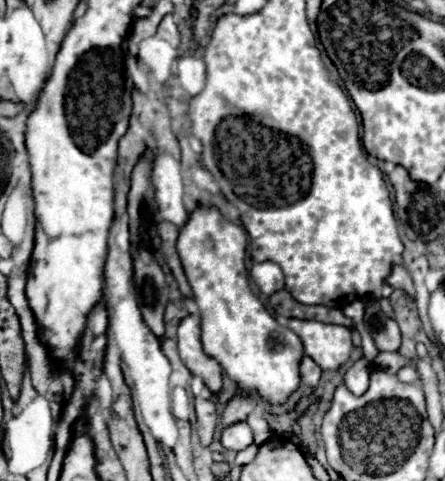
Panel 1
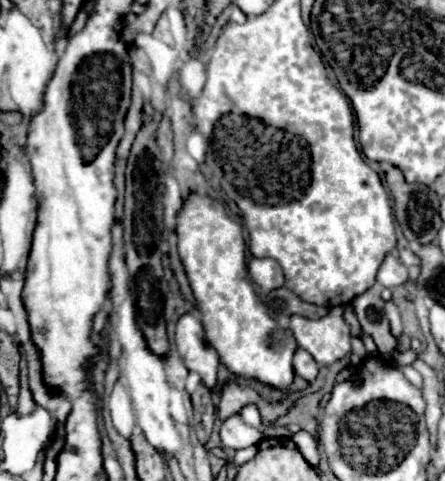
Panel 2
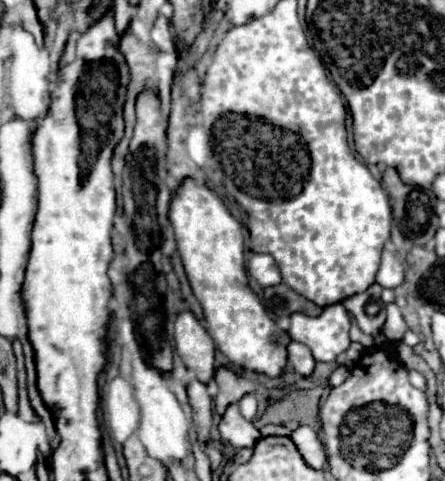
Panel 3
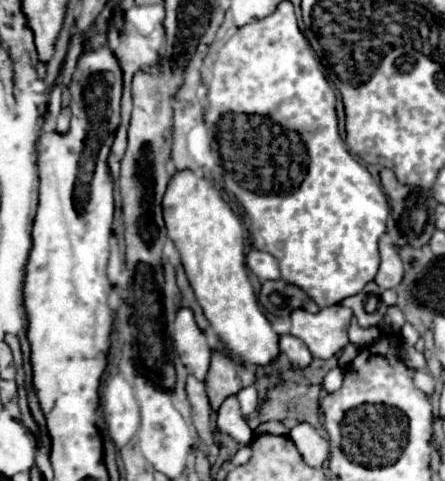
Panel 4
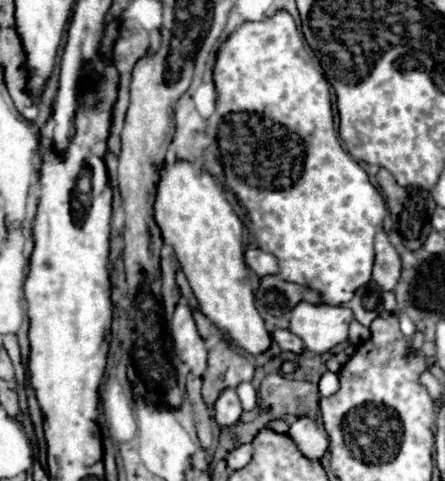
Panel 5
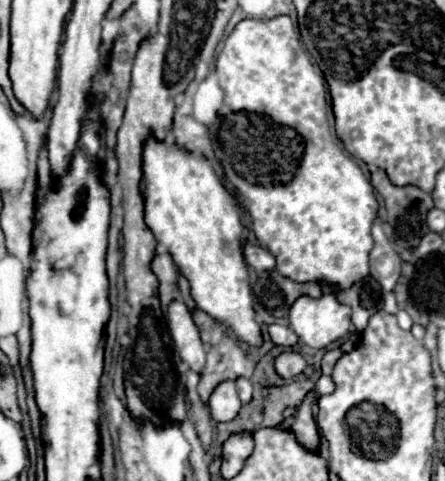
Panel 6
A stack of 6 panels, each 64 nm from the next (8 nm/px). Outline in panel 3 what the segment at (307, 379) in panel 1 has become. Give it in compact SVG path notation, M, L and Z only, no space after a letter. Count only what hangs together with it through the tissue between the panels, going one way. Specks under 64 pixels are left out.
M292 340L288 344L288 362L302 376L310 376L314 370L314 364L316 364L312 352L308 352L308 348L304 348L304 344L300 344L296 340Z

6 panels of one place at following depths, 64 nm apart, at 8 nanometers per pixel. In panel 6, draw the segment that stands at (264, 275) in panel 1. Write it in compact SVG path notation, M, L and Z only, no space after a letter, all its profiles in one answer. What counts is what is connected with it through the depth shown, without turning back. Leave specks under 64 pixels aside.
M246 244L246 246L244 246L244 260L246 260L246 264L248 264L250 268L254 268L254 270L258 270L258 272L262 272L262 270L272 270L272 268L276 266L274 256L272 256L266 248L262 248L262 246L258 246L258 244Z

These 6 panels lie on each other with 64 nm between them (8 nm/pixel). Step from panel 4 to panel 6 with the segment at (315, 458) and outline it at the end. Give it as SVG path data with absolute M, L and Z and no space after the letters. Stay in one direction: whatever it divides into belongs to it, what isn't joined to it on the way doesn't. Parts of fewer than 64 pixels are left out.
M316 390L308 392L308 396L304 398L304 404L300 404L300 408L298 408L296 422L290 428L298 436L300 444L306 446L308 450L320 448L320 434L318 434L318 426L314 422L314 410L312 410L314 402L316 402Z

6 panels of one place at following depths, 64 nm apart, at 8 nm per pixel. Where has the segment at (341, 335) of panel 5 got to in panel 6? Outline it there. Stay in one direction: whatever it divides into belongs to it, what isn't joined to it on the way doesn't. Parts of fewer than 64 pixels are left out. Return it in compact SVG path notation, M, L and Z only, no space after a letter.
M334 294L320 298L300 296L290 308L290 328L310 348L326 348L330 342L348 336L350 332L350 308L340 304Z

